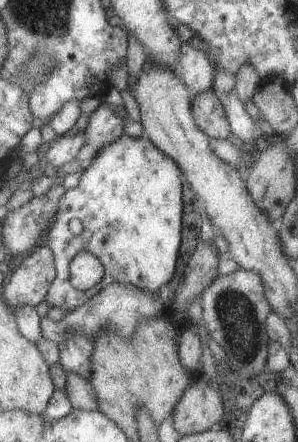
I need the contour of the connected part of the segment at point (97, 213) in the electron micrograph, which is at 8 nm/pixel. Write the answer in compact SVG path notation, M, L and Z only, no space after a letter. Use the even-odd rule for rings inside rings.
M123 133L110 144L97 150L96 156L85 171L81 172L81 178L77 187L68 189L66 194L58 202L56 219L47 232L45 244L53 254L57 270L56 278L43 300L50 308L60 310L74 310L88 302L106 286L116 282L132 284L140 290L146 290L150 294L161 293L167 282L174 278L176 262L180 256L180 244L182 244L182 214L184 200L182 194L183 181L179 166L164 154L150 139L145 136L133 138ZM72 218L79 218L83 222L83 231L75 235L68 227ZM77 252L90 252L99 257L104 265L104 276L98 284L94 284L88 290L80 291L70 282L70 262Z

